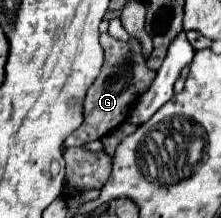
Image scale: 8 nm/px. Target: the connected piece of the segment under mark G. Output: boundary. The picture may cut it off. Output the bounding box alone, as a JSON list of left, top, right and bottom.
[64,33,156,147]

